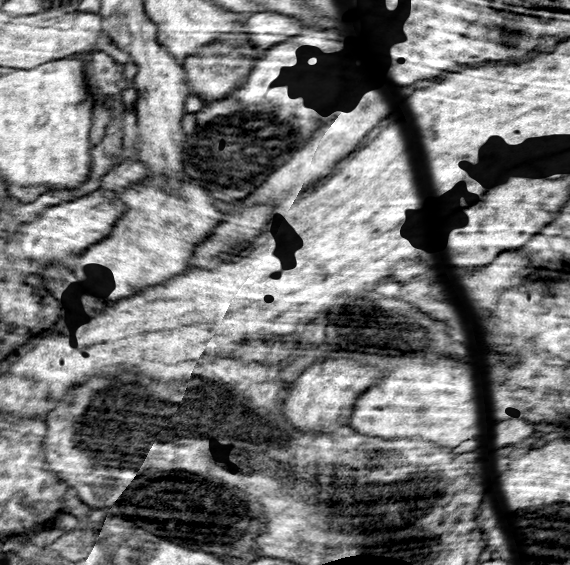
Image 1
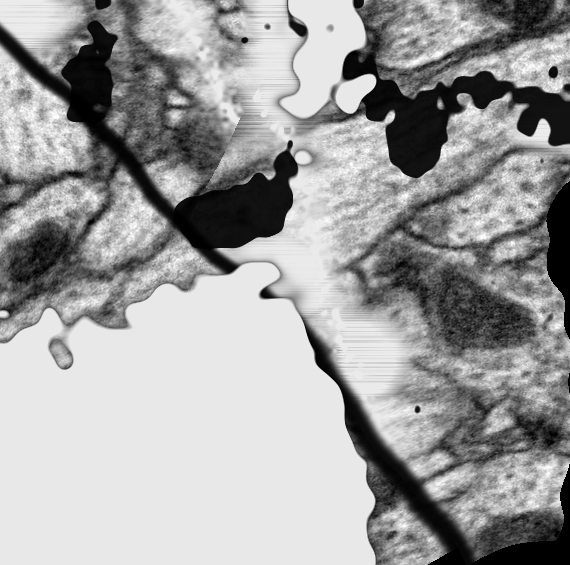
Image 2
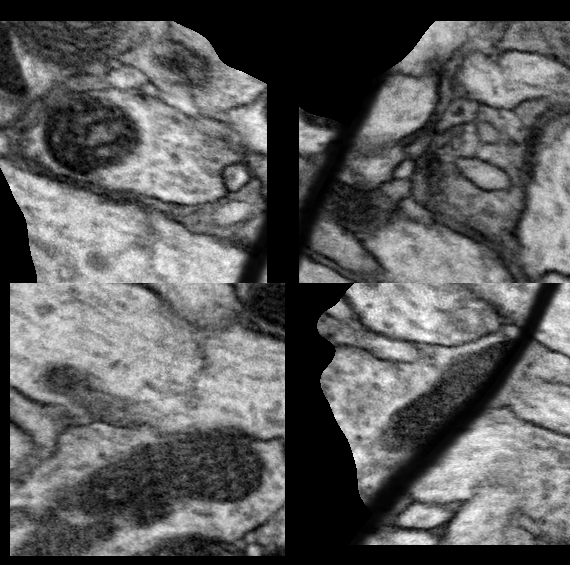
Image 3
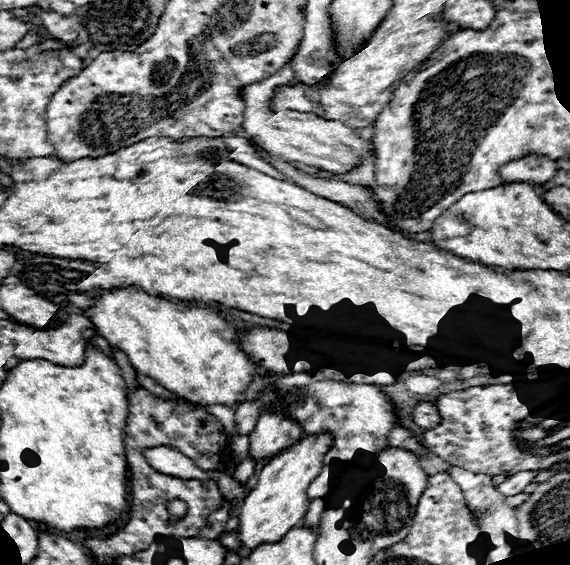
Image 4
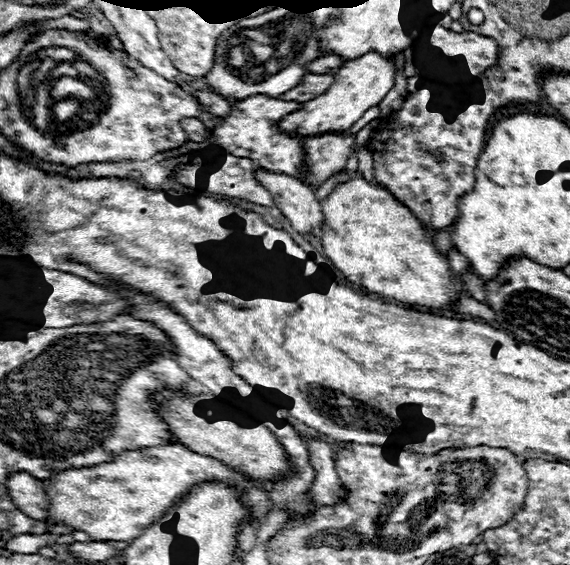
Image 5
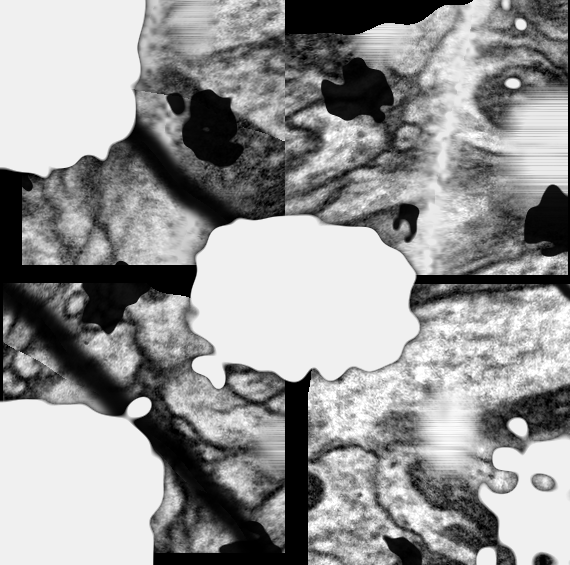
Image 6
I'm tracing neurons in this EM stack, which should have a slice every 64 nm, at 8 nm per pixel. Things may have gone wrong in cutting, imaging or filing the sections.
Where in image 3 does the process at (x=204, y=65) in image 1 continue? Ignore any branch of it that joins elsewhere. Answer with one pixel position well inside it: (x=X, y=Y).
(x=377, y=166)

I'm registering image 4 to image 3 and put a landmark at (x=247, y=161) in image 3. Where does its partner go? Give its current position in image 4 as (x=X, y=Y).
(x=416, y=436)

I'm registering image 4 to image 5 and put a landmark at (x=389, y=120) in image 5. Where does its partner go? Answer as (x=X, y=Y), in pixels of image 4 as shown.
(x=229, y=481)

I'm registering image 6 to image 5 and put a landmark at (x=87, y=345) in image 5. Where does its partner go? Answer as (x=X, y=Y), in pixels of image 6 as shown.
(x=164, y=87)

